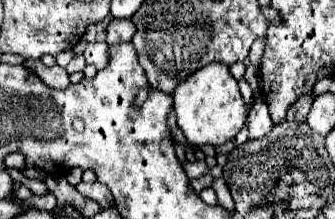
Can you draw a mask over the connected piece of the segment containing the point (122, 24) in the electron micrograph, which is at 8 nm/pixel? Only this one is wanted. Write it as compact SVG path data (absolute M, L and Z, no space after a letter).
M112 19L108 25L108 45L118 45L124 41L130 41L134 37L134 23L132 19Z

